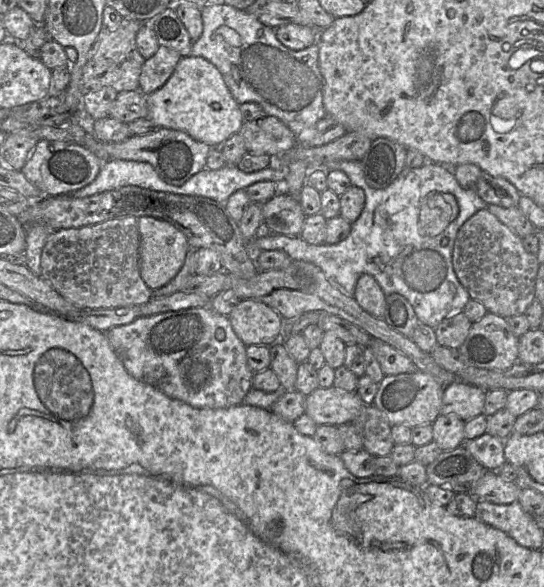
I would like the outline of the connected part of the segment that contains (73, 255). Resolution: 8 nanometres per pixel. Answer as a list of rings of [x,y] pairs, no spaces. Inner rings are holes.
[[[124,216],[53,231],[41,254],[41,277],[77,309],[141,305],[153,297],[140,275],[137,218]]]

